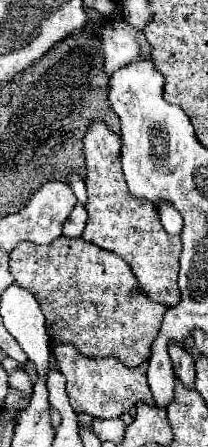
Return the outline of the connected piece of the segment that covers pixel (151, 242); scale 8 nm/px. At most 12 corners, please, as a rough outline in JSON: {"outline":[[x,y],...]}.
{"outline":[[84,137],[82,239],[122,257],[154,303],[180,303],[180,237],[130,197],[120,139]]}

